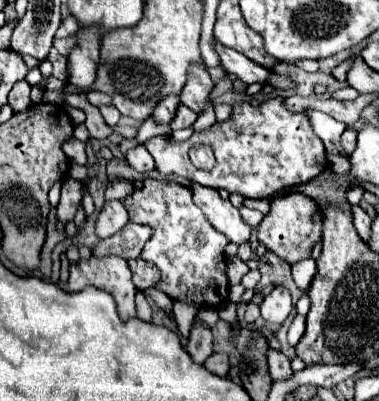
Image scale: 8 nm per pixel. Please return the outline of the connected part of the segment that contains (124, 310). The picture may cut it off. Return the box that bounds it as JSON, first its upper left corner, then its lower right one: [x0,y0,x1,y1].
[68,257,136,319]

